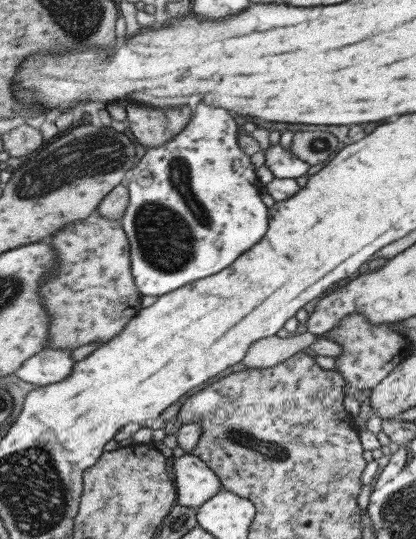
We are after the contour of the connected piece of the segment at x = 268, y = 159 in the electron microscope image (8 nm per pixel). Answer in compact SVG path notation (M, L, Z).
M268 144L265 148L264 165L271 171L273 178L295 179L305 175L311 165L297 159L280 144Z

